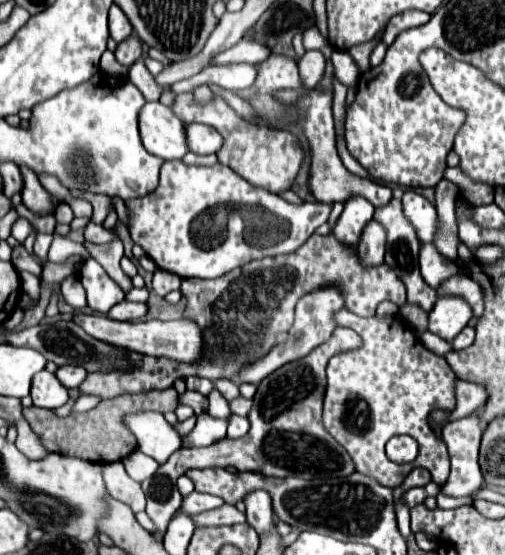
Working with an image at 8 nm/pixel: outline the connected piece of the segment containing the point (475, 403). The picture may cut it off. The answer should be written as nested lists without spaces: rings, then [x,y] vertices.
[[[460,380],[456,384],[456,400],[458,400],[458,404],[452,410],[450,422],[474,414],[486,402],[486,390],[484,390],[484,386],[476,386],[472,382]]]

